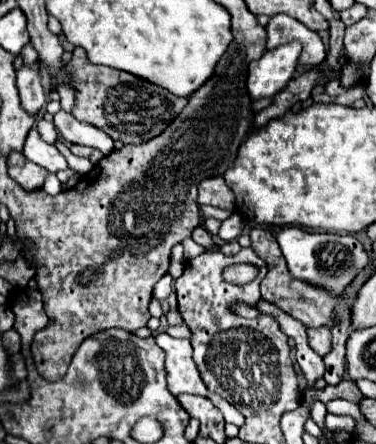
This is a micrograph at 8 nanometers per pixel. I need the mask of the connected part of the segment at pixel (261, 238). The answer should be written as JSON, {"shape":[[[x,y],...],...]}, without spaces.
{"shape":[[[255,227],[251,231],[251,247],[263,261],[267,261],[269,273],[261,281],[261,297],[265,301],[269,301],[269,303],[277,305],[279,309],[283,309],[285,313],[293,315],[305,327],[329,327],[331,329],[335,325],[335,315],[337,315],[335,307],[339,305],[339,301],[343,299],[345,293],[339,293],[337,297],[329,297],[329,293],[325,293],[325,289],[317,289],[317,285],[309,285],[307,281],[297,281],[295,277],[291,277],[291,273],[285,265],[285,259],[281,255],[281,249],[277,247],[277,241],[271,231]]]}

